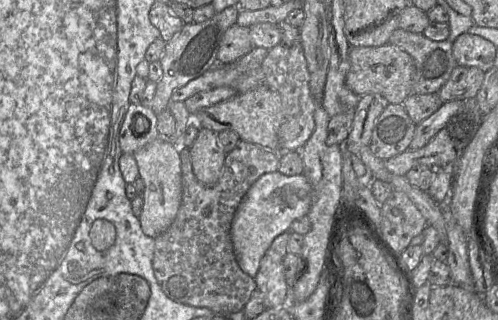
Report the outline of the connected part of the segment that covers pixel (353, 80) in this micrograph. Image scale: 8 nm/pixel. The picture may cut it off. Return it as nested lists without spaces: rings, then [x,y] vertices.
[[[387,43],[378,47],[352,47],[349,60],[351,67],[346,85],[360,98],[366,94],[378,94],[387,103],[403,104],[412,94],[414,62],[412,57],[398,46]]]

